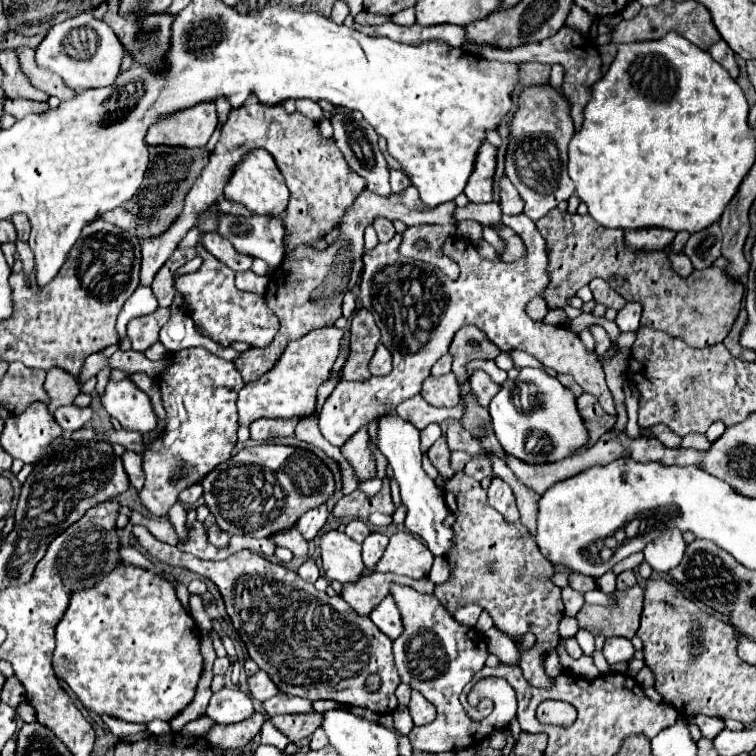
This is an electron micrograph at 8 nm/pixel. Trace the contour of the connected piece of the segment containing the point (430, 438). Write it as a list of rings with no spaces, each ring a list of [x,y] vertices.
[[[430,424],[420,432],[420,450],[422,454],[426,454],[430,450],[430,446],[442,436],[442,430],[438,424]]]

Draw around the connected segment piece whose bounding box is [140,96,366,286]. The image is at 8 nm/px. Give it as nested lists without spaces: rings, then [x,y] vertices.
[[[254,96],[248,98],[248,102],[232,110],[228,116],[228,122],[222,128],[220,140],[216,144],[214,154],[210,156],[210,162],[204,166],[202,174],[186,194],[186,202],[182,212],[178,214],[176,222],[172,226],[156,236],[156,238],[142,238],[142,270],[140,270],[140,284],[150,286],[156,272],[164,266],[164,262],[172,256],[172,252],[178,248],[180,238],[196,226],[196,218],[212,206],[212,202],[218,202],[224,194],[224,186],[228,178],[232,176],[234,166],[248,154],[248,150],[264,148],[272,154],[276,160],[286,186],[290,190],[290,196],[296,198],[296,202],[290,202],[284,212],[284,256],[290,256],[298,246],[314,246],[320,238],[324,238],[328,232],[332,232],[340,218],[344,216],[344,210],[352,206],[352,200],[358,198],[358,194],[366,188],[364,178],[360,178],[344,160],[340,154],[340,148],[334,140],[326,140],[318,124],[302,116],[300,112],[288,114],[284,106],[266,106],[260,104]]]

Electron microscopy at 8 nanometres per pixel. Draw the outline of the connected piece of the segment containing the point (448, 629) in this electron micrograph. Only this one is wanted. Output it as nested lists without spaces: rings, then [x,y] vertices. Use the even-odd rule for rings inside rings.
[[[396,584],[390,588],[390,594],[396,600],[404,622],[404,632],[394,642],[398,674],[402,682],[424,694],[424,698],[430,700],[438,710],[438,716],[432,724],[426,728],[414,728],[410,732],[408,738],[412,748],[422,752],[456,752],[472,748],[476,742],[480,742],[480,738],[488,738],[492,732],[506,728],[516,716],[516,694],[506,680],[504,702],[494,704],[494,712],[482,722],[470,722],[458,700],[462,688],[470,682],[470,676],[474,676],[480,670],[480,662],[486,662],[488,658],[486,638],[478,630],[458,624],[434,594],[420,594],[414,588]]]

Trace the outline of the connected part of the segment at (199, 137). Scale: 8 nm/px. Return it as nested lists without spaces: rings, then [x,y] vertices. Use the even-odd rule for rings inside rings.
[[[200,104],[192,110],[182,110],[160,124],[154,124],[146,134],[146,142],[148,146],[204,148],[216,124],[216,106]]]

